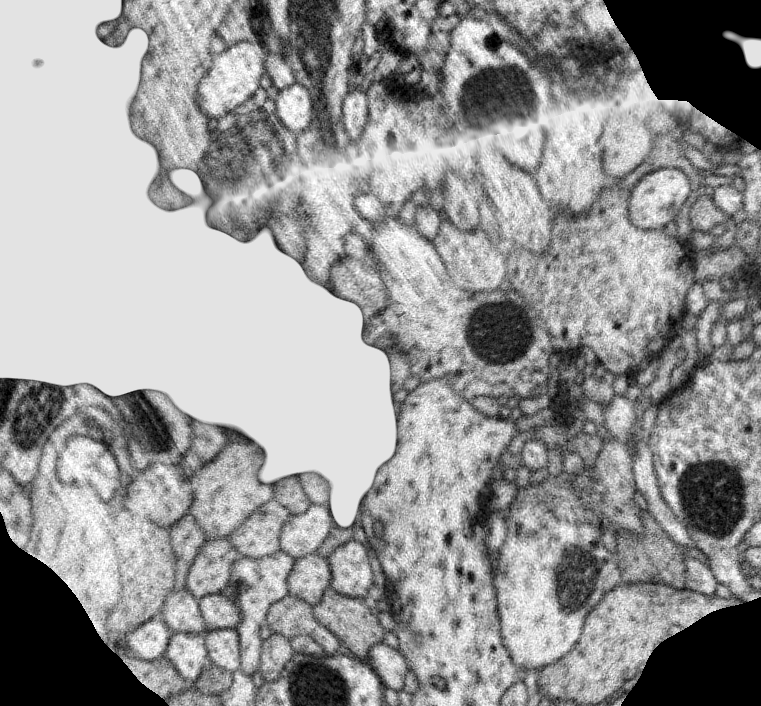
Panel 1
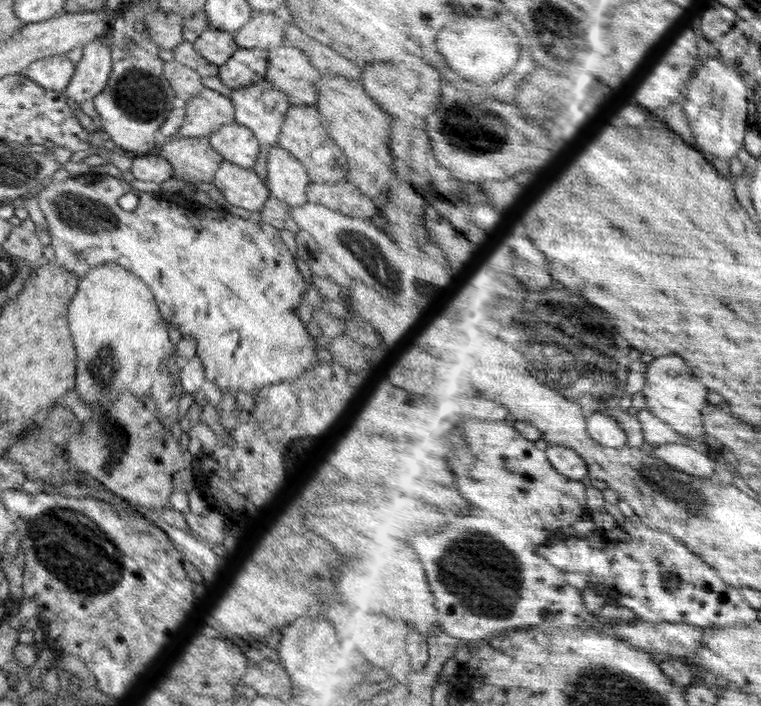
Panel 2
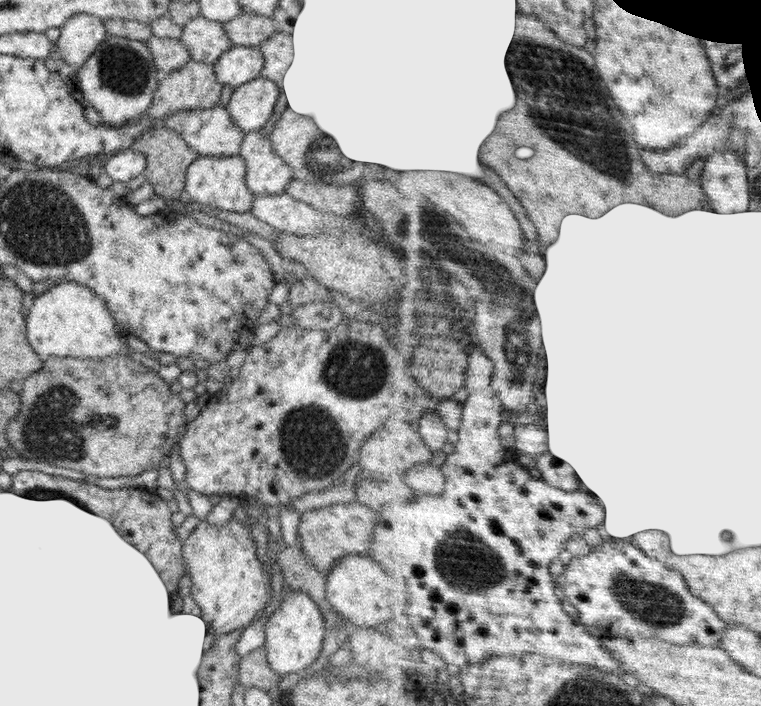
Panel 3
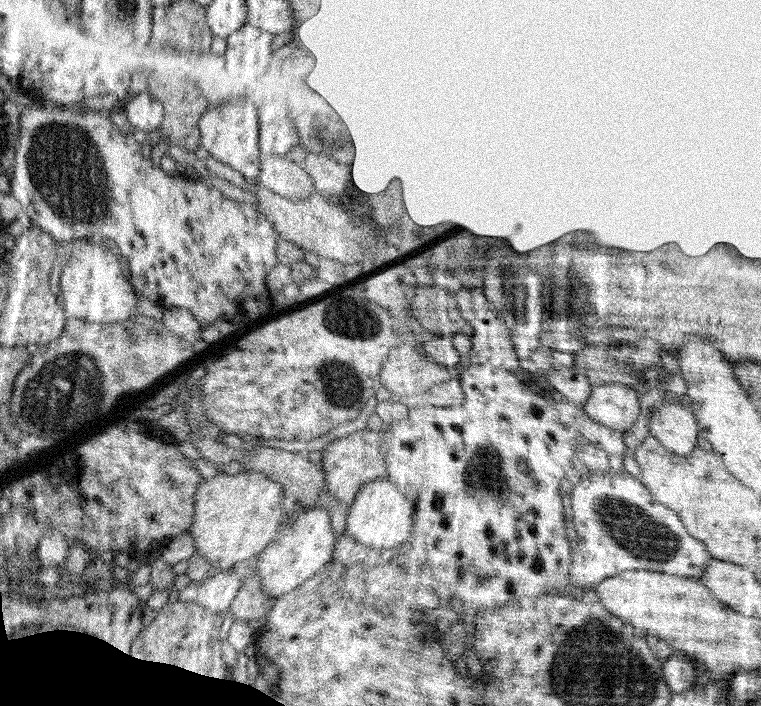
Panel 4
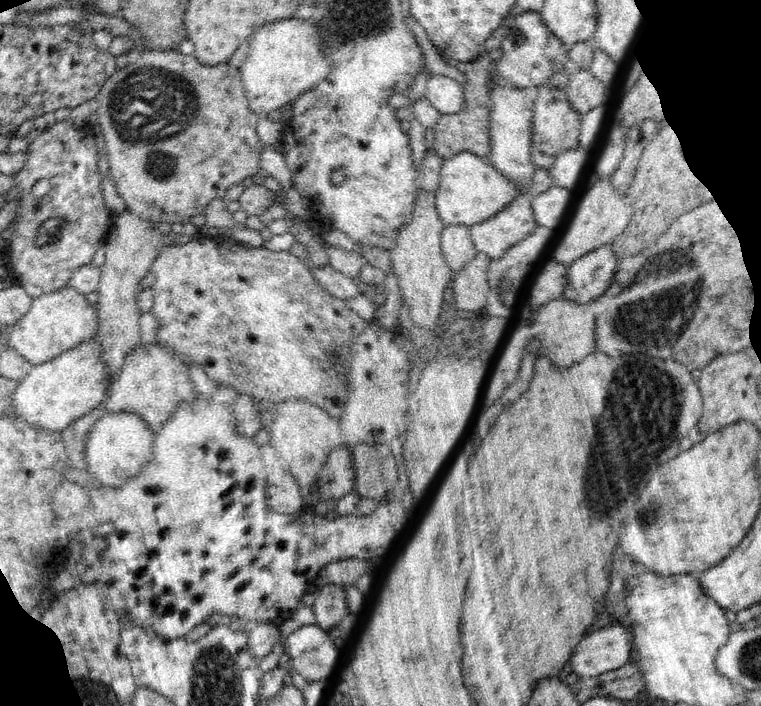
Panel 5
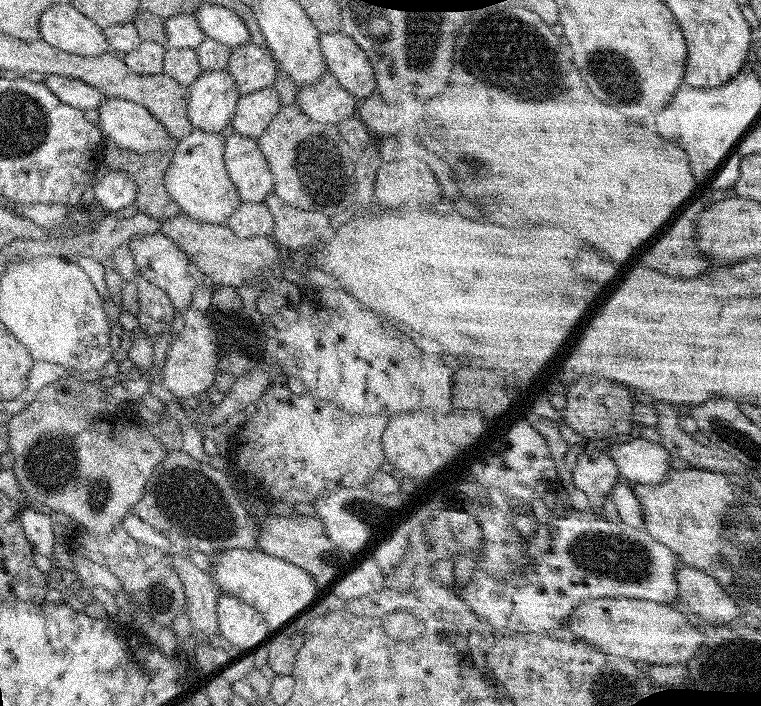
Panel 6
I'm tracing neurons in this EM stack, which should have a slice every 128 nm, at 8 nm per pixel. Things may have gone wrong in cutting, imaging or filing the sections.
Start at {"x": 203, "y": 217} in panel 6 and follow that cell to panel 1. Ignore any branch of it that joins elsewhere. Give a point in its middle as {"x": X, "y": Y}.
{"x": 351, "y": 571}

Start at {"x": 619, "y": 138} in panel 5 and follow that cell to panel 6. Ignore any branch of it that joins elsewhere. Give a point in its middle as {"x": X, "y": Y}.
{"x": 216, "y": 22}

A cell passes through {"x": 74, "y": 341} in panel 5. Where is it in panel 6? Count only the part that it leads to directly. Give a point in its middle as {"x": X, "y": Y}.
{"x": 243, "y": 626}

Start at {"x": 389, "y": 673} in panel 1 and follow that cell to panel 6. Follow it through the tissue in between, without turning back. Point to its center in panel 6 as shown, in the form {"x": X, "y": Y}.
{"x": 117, "y": 189}

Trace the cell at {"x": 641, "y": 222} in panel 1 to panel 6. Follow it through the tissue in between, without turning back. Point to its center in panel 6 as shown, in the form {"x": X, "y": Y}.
{"x": 286, "y": 594}

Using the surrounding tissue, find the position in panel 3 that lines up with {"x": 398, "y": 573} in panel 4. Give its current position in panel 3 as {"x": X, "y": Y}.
{"x": 385, "y": 635}

